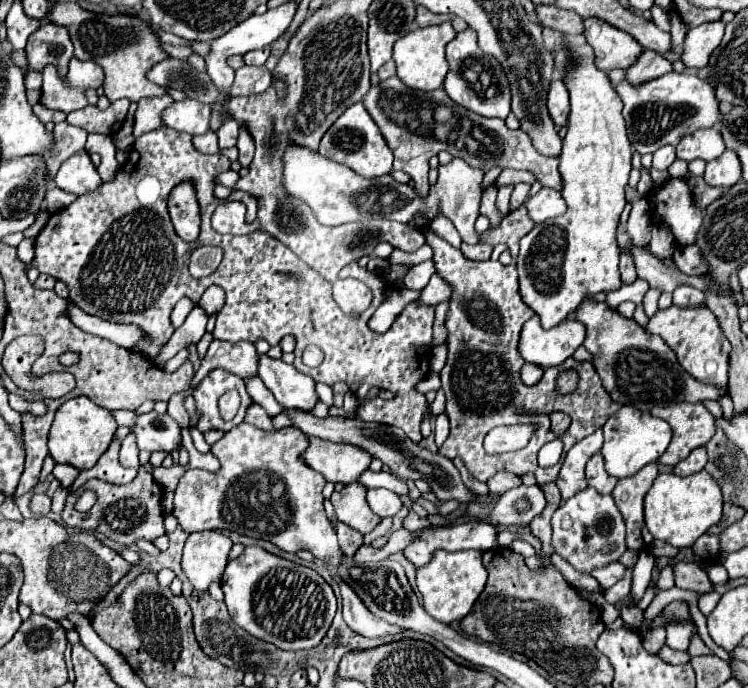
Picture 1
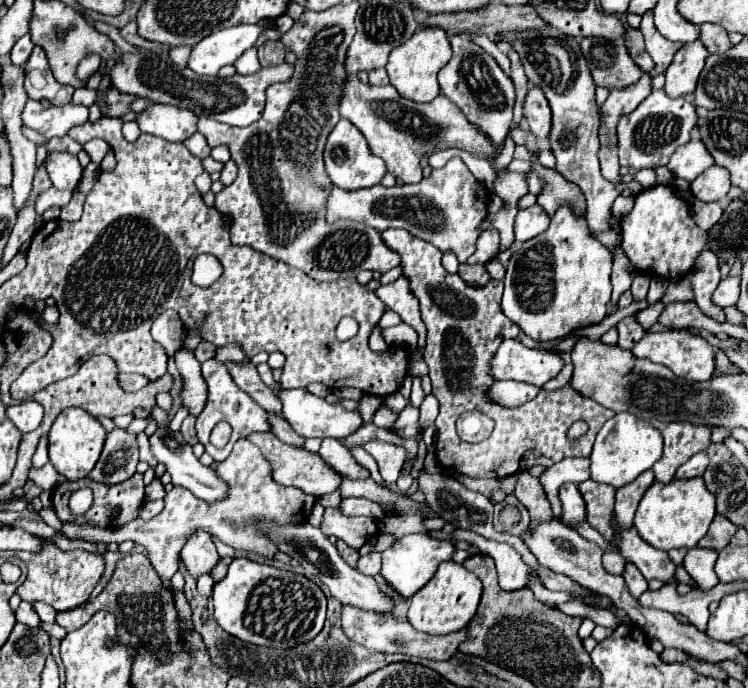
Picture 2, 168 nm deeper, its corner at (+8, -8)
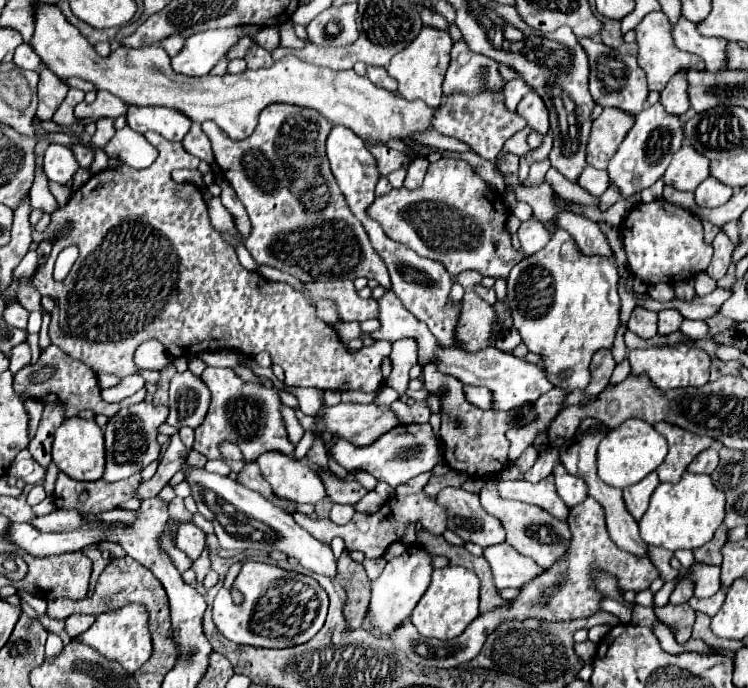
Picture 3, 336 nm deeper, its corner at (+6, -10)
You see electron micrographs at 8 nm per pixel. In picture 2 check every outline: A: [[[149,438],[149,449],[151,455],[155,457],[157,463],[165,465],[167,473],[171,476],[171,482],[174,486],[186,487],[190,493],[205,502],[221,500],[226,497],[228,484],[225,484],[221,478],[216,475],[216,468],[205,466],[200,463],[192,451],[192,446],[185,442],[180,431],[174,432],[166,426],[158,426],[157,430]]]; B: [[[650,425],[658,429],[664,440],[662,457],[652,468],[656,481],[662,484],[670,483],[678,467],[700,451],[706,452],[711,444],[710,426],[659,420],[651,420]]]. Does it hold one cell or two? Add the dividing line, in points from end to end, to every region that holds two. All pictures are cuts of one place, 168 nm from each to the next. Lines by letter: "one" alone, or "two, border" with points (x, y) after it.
A: one
B: one

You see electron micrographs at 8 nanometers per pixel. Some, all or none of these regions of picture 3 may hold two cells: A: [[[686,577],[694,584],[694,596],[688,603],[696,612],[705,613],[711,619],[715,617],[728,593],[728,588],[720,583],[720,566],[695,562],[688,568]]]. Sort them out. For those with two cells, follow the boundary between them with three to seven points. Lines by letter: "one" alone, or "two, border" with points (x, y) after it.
A: two, border (721, 586), (710, 596), (694, 596)

